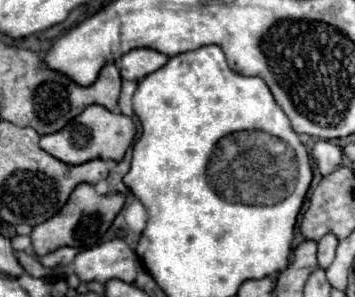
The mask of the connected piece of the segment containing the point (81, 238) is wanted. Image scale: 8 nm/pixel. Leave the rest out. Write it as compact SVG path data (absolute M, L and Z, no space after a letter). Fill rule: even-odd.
M78 184L78 188L74 188L74 192L70 194L70 200L66 202L66 206L56 216L32 228L30 238L32 238L32 248L36 256L44 256L46 252L52 252L62 246L74 246L80 250L96 246L112 226L112 218L116 218L122 206L124 206L124 194L116 192L116 194L102 196L102 194L96 194L92 184Z

